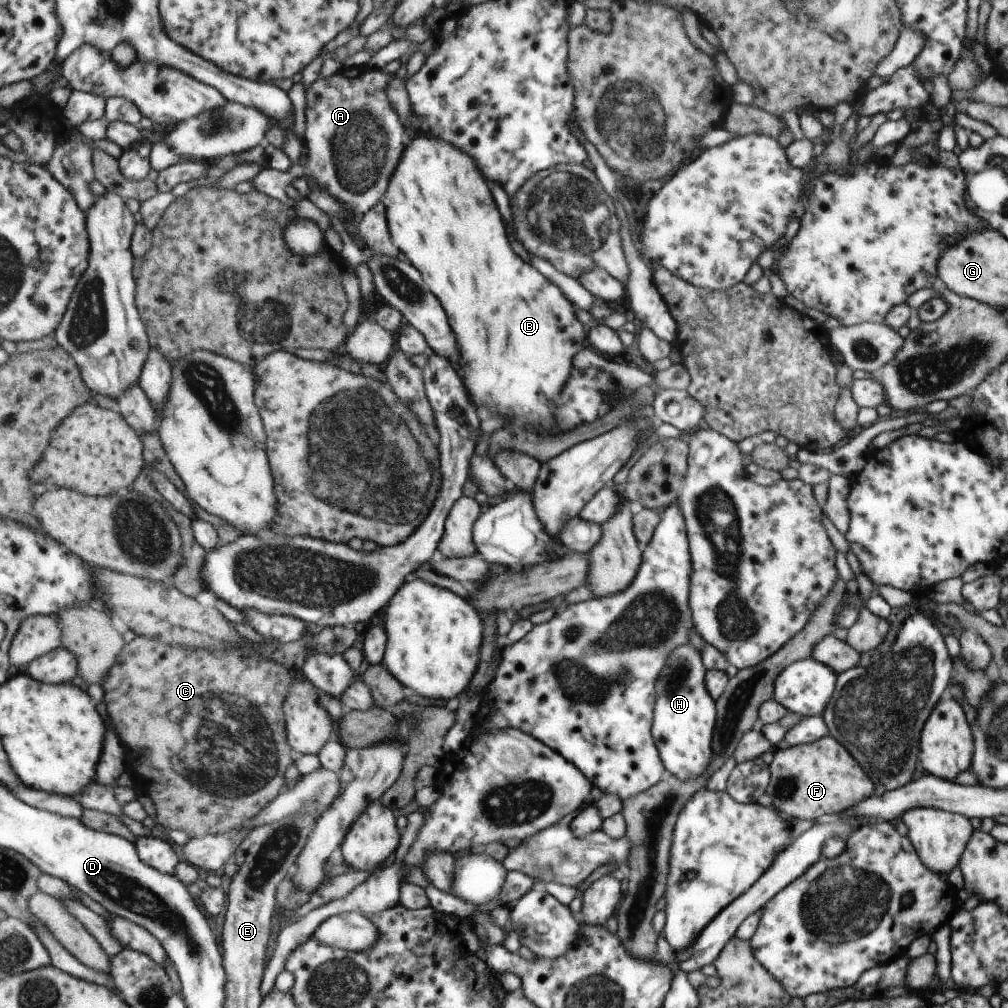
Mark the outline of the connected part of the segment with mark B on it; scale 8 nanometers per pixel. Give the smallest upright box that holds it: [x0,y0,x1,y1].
[380,134,587,432]

